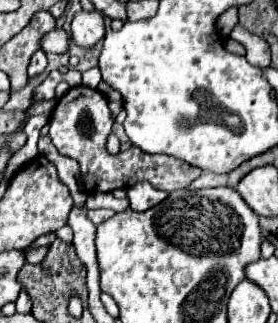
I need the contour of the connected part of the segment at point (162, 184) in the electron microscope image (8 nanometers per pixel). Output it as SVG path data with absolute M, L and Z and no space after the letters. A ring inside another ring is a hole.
M84 85L72 87L62 99L58 99L54 107L54 115L50 117L48 137L52 145L58 149L58 153L78 161L80 175L82 175L82 187L84 191L88 191L88 195L90 193L112 193L114 189L128 189L136 185L138 181L148 181L156 189L170 193L176 189L186 189L194 179L200 177L202 173L200 169L182 165L182 161L174 161L174 157L142 153L138 147L130 147L128 151L110 155L106 149L110 127L112 127L112 117L110 117L108 101L104 99L100 91L94 91Z

